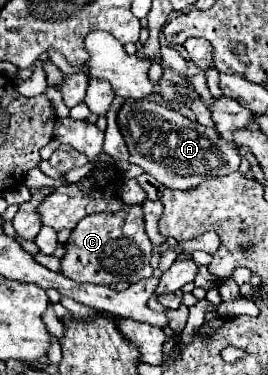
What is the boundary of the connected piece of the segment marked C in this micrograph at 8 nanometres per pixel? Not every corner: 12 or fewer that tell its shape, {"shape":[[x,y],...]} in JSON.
{"shape":[[141,204],[73,228],[61,274],[139,282],[153,274]]}

